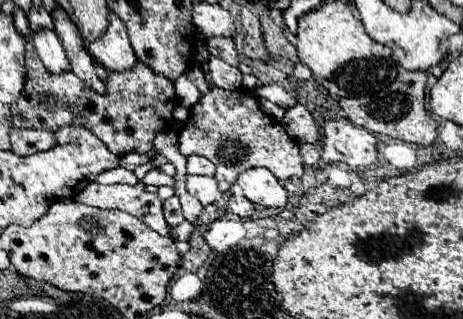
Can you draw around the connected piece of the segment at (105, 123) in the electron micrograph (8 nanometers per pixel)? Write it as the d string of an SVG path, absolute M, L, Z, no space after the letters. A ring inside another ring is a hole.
M110 14L106 32L98 40L92 40L90 52L92 52L92 56L98 56L100 62L108 70L122 70L122 72L110 72L108 74L108 80L104 82L106 84L106 94L104 96L96 94L92 88L88 88L72 72L50 74L42 66L42 60L36 56L32 40L28 38L26 40L26 84L24 84L24 92L20 94L16 104L12 106L12 122L14 122L14 126L18 126L18 128L44 128L44 130L56 132L62 126L72 126L74 124L74 126L84 126L84 128L92 130L96 134L96 138L100 138L108 146L108 150L114 152L116 156L122 156L122 154L128 154L128 152L140 152L140 154L150 152L152 146L154 146L156 134L160 130L168 130L170 124L172 124L172 110L176 106L174 82L164 78L164 76L160 76L160 74L156 74L152 68L144 66L142 62L136 64L136 56L134 56L134 50L130 46L130 40L128 40L126 26L116 14Z

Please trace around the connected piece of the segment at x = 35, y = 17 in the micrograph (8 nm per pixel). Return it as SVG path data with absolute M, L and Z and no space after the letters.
M30 8L28 14L26 14L26 18L28 18L28 22L30 22L30 30L32 30L32 34L38 32L38 30L54 30L52 16L50 16L44 8L40 8L40 10Z

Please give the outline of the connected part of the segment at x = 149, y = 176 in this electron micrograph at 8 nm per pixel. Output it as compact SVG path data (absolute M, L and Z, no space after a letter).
M158 168L146 172L146 176L142 178L142 182L144 184L154 184L154 186L174 186L174 178L168 176L168 174L164 174L164 172L160 172Z

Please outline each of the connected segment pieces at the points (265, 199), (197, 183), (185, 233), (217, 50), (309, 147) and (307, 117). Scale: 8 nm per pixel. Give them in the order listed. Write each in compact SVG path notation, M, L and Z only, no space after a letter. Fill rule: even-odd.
M250 168L238 176L244 196L262 208L286 208L286 188L266 168Z
M188 176L186 180L186 190L200 200L202 206L208 206L208 204L214 204L222 192L218 190L218 184L216 184L216 178L212 176Z
M184 220L178 226L168 226L168 232L170 232L172 240L188 240L190 234L192 234L192 230L194 230L194 226L187 220Z
M210 38L210 40L206 40L206 44L208 44L208 50L212 56L216 56L232 66L236 66L240 62L238 52L234 48L234 42L230 38Z
M300 144L300 154L302 154L306 166L316 166L320 160L320 152L318 152L316 144Z
M296 104L294 108L286 110L282 126L298 142L318 142L320 140L318 126L316 126L312 114L302 104Z

